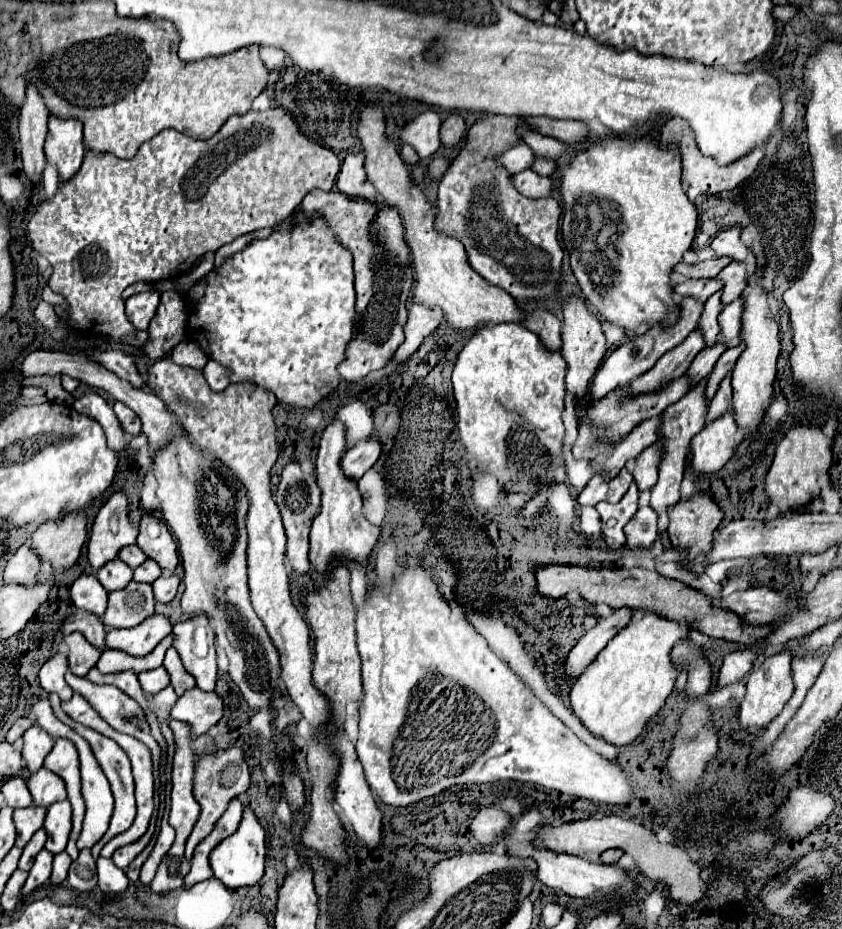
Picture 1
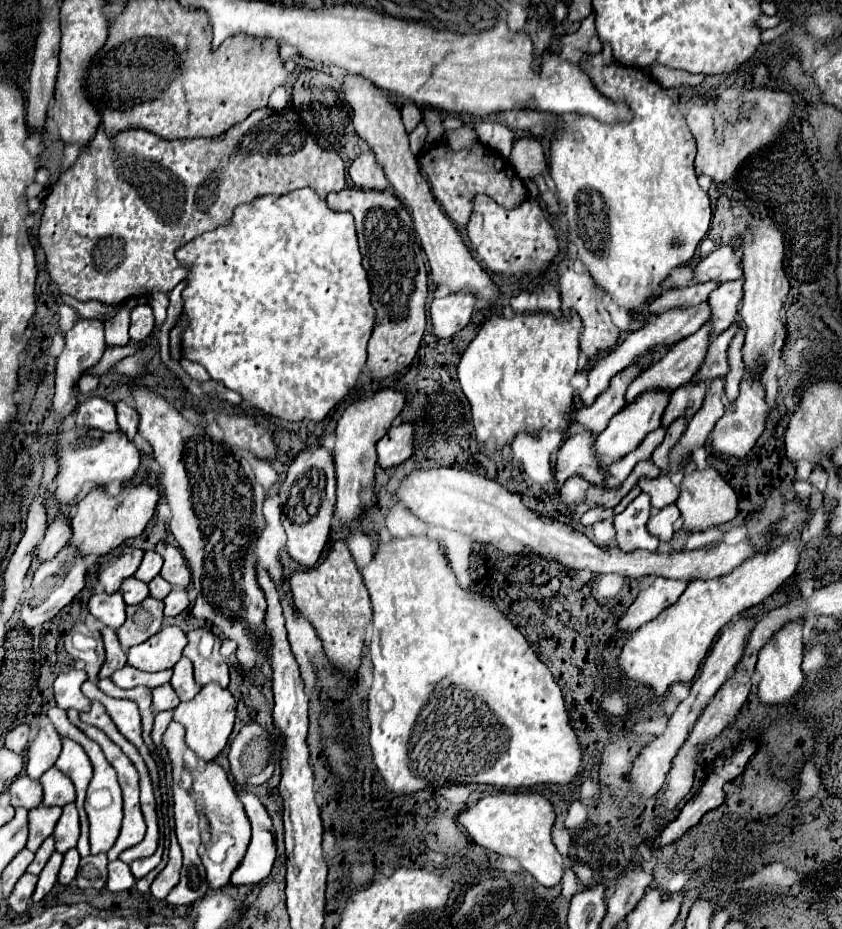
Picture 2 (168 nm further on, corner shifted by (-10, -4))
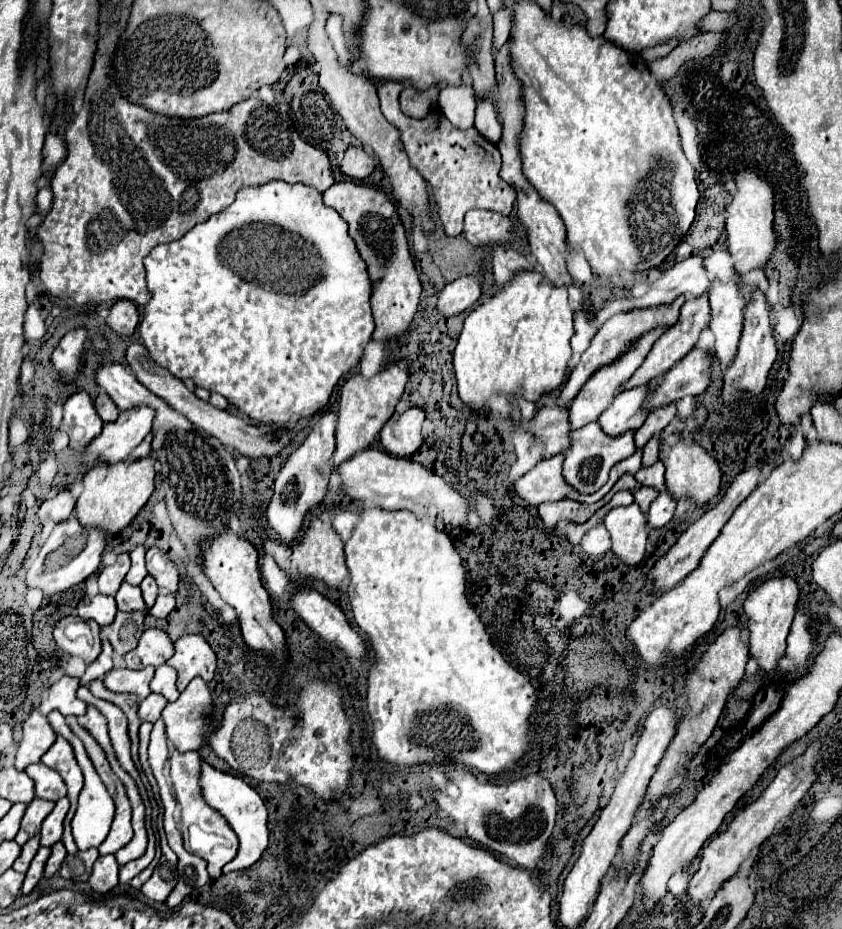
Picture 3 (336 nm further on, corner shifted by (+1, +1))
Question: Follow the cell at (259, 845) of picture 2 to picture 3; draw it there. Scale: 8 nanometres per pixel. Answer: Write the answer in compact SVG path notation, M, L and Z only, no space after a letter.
M201 762L201 794L205 802L209 804L209 808L219 810L219 814L227 820L227 824L233 828L233 832L239 838L239 852L229 864L225 864L223 872L227 874L227 872L233 872L235 868L245 870L253 866L261 858L263 850L267 848L267 836L269 836L267 834L267 808L261 796L243 778L215 770L207 762Z

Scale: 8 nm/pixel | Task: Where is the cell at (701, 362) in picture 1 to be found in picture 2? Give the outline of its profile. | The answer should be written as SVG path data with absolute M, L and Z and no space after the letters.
M688 381L680 389L676 389L670 395L668 407L662 417L662 425L670 425L676 417L692 417L704 401L706 387L708 387L708 381Z

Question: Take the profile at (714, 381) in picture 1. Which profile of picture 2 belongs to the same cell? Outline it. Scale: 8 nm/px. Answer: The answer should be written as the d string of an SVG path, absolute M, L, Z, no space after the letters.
M720 375L720 377L710 381L710 387L708 387L708 393L706 393L706 399L704 399L702 407L690 419L678 447L672 451L672 469L670 469L670 473L676 471L676 463L684 455L692 453L694 449L698 449L706 443L708 433L714 429L716 421L722 417L722 413L724 413L724 403L722 403L724 381L726 381L726 375Z

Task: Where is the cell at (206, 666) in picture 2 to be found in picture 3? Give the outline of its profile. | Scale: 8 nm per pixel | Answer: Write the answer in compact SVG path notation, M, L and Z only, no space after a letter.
M191 634L181 636L175 642L175 654L167 664L177 670L177 688L179 692L183 692L185 686L197 676L209 682L215 674L215 662L215 652L207 644L207 640L201 634Z

